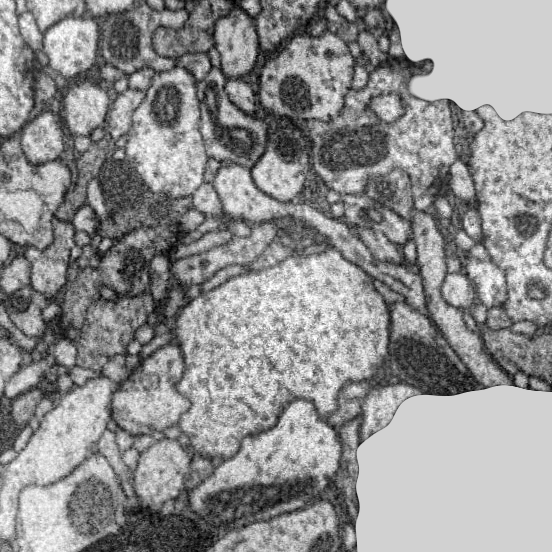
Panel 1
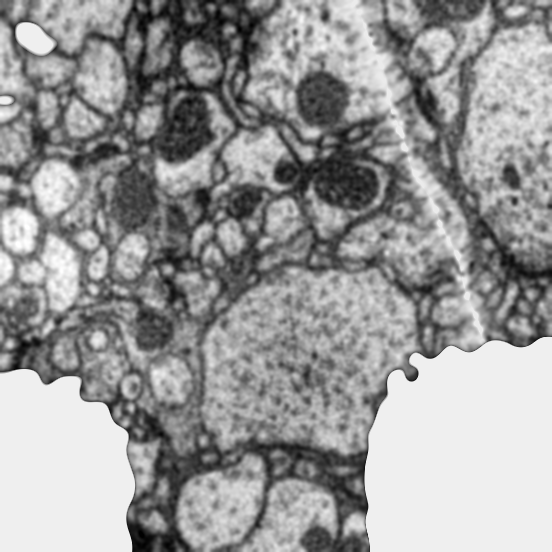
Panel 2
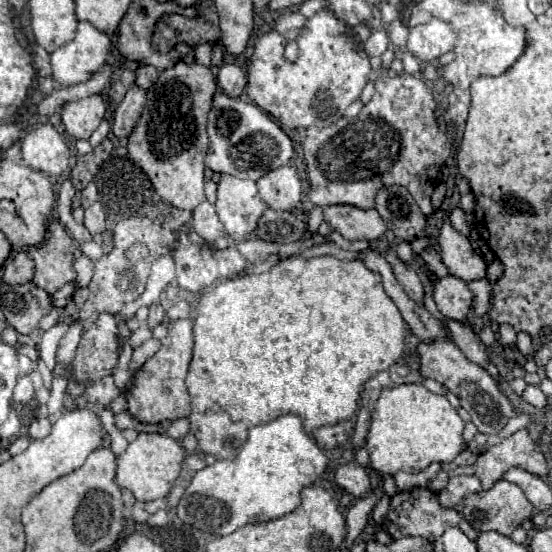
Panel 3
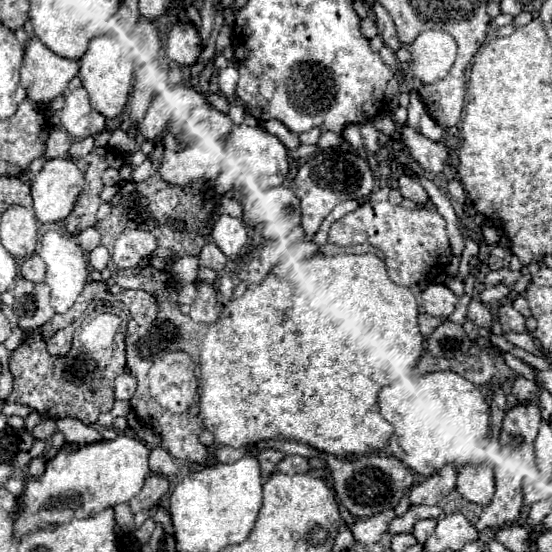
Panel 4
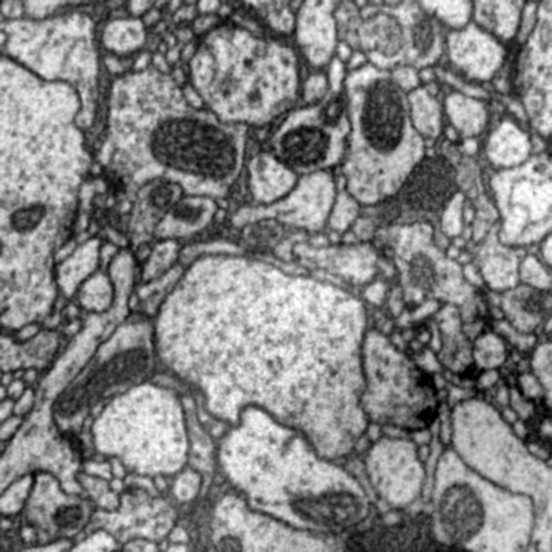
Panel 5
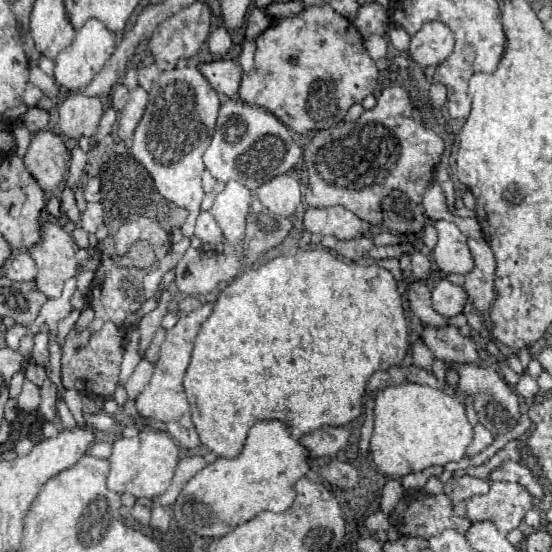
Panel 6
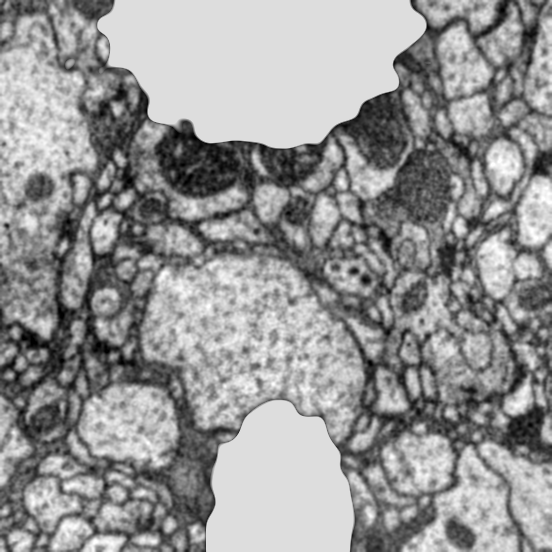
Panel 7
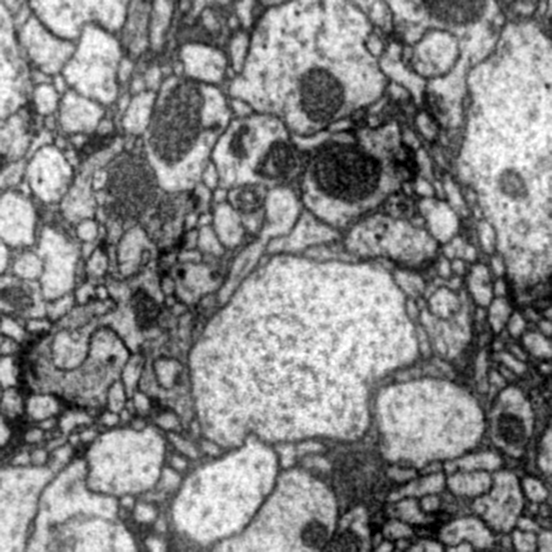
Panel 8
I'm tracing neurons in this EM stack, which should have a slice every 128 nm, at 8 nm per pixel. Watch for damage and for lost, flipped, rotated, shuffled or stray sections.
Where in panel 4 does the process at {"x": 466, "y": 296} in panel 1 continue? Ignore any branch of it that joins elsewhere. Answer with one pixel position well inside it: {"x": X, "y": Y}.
{"x": 438, "y": 300}

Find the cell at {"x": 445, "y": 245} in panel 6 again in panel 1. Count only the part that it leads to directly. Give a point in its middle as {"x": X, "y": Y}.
{"x": 490, "y": 282}

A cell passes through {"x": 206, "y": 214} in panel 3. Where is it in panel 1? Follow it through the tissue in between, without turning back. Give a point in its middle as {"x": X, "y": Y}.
{"x": 206, "y": 201}

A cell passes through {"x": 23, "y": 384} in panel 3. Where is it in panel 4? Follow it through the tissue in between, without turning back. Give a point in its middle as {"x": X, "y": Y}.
{"x": 75, "y": 431}

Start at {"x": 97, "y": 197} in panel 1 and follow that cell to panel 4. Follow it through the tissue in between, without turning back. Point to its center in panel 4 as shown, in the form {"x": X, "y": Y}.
{"x": 89, "y": 239}

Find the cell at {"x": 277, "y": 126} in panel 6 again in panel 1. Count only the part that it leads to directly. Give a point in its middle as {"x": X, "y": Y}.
{"x": 230, "y": 136}

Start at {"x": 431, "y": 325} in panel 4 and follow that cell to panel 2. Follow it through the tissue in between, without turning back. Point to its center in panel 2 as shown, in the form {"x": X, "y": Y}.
{"x": 429, "y": 331}

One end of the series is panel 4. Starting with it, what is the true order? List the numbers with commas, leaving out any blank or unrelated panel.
4, 2, 8, 7, 6, 3, 5, 1

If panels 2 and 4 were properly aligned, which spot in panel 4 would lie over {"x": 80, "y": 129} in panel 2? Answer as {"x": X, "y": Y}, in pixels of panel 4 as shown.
{"x": 80, "y": 126}

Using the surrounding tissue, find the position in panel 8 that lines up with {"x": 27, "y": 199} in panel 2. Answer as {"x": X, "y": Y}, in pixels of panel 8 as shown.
{"x": 23, "y": 192}

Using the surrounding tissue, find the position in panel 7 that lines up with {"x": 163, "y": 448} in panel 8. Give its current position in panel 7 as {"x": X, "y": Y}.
{"x": 388, "y": 448}

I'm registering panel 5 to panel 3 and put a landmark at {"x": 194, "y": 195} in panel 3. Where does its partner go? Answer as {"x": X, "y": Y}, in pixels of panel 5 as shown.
{"x": 357, "y": 195}

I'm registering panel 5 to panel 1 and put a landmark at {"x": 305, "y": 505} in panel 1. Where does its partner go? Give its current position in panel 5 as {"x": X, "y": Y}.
{"x": 246, "y": 505}

